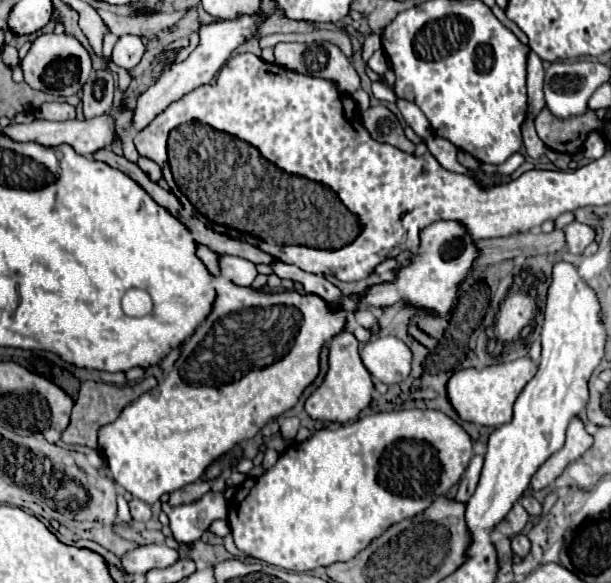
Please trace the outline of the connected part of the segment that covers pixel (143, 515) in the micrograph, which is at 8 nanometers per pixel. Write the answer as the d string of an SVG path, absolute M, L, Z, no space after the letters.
M134 498L132 502L130 502L130 514L132 514L132 518L134 520L138 520L138 522L148 522L150 520L150 506L148 504L144 504L142 500L138 500L138 498Z

